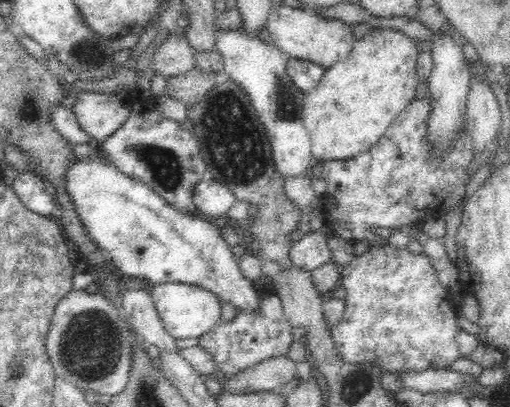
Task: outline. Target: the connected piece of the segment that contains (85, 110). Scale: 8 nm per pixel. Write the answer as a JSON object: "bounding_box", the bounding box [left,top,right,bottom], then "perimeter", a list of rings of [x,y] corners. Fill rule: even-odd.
{"bounding_box":[71,91,131,144],"perimeter":[[[81,91],[76,96],[71,110],[93,144],[100,144],[119,129],[121,124],[126,124],[125,119],[131,110],[123,103],[125,98],[128,95],[124,92],[110,95]]]}

